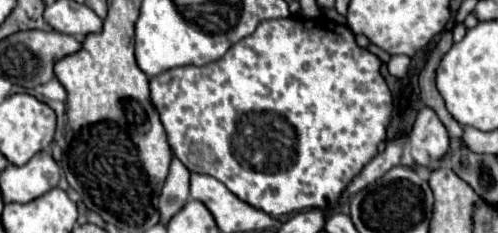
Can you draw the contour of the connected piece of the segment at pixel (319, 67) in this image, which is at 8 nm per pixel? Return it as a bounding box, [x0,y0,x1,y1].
[151,19,393,215]

